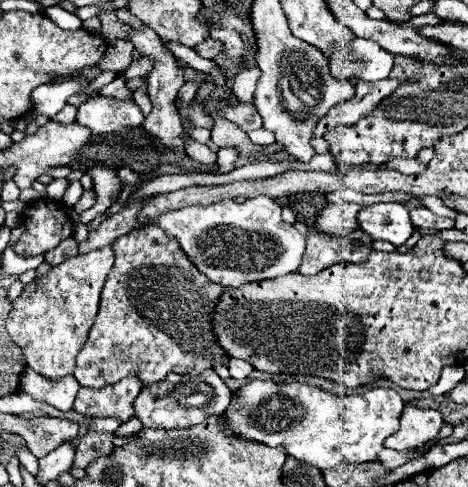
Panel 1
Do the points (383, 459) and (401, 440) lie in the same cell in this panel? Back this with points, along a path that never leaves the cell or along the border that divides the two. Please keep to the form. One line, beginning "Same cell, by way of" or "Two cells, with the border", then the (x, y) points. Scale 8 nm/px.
Two cells, with the border (384, 447), (394, 450), (396, 453), (401, 453), (404, 455), (411, 455), (412, 453), (415, 453), (415, 450), (418, 450), (420, 447), (423, 448)

